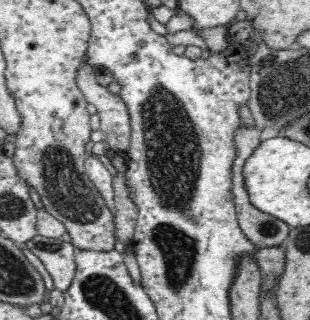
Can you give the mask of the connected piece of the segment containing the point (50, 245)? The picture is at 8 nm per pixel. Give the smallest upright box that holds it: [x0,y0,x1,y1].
[24,234,76,292]

